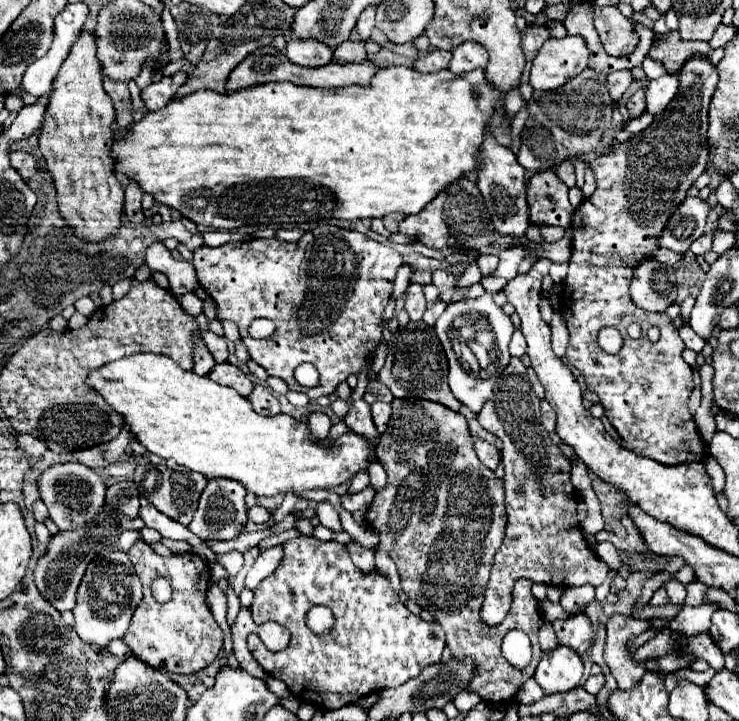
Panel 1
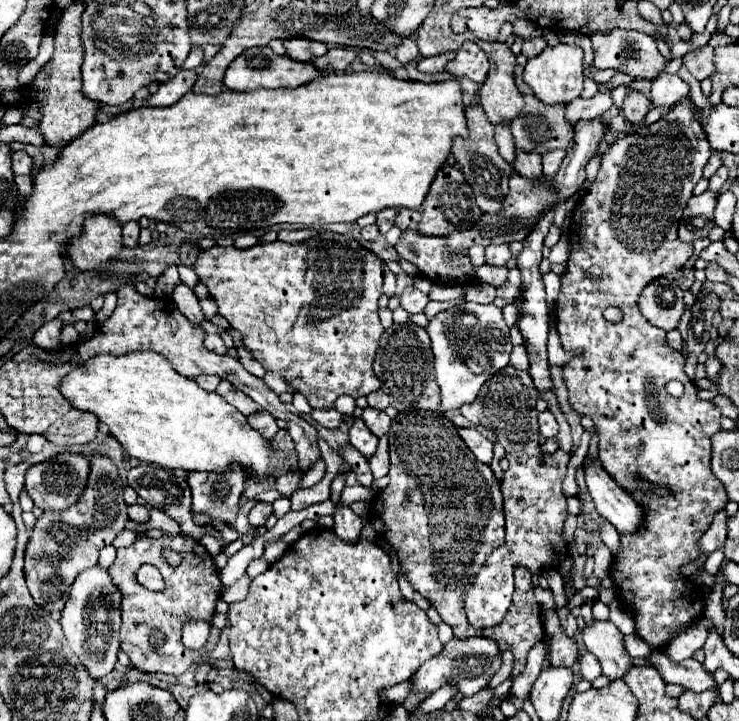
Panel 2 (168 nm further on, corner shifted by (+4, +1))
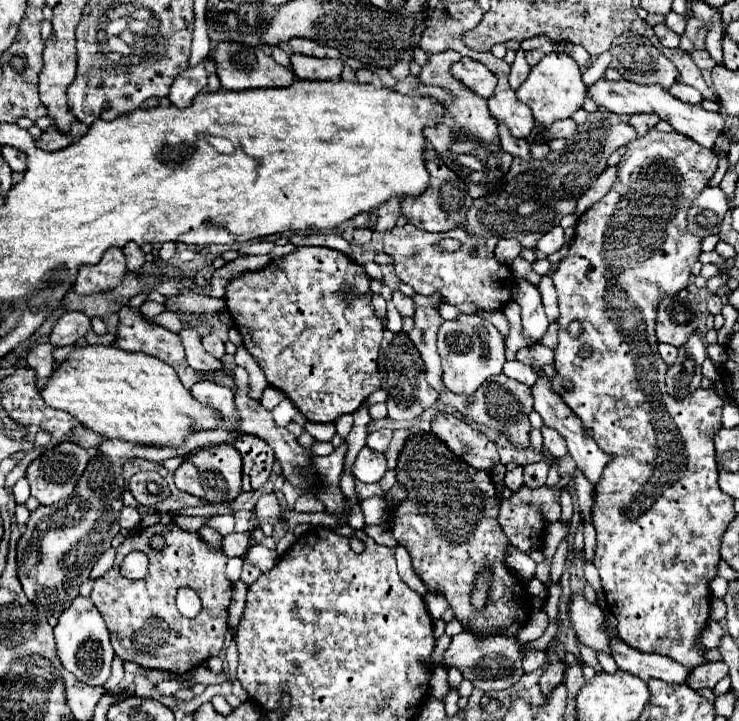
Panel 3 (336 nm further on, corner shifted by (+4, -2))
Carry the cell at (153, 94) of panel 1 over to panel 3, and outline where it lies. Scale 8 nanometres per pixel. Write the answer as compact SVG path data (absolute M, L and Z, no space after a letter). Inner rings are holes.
M198 63L196 67L188 67L188 71L180 73L170 89L170 101L176 107L190 107L194 97L206 89L208 83L208 71L204 63Z

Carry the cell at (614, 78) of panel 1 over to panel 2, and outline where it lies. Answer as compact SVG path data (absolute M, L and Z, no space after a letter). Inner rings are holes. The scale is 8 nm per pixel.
M604 90L592 96L590 100L584 100L584 98L572 100L572 104L568 106L566 118L570 124L576 124L578 120L594 120L594 118L600 118L610 106L612 106L612 90Z

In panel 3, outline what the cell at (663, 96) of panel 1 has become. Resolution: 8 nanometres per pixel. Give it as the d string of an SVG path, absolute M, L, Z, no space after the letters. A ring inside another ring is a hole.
M676 83L676 85L672 85L670 87L670 93L674 95L674 97L678 97L680 101L684 101L684 103L692 103L692 105L698 105L698 103L702 103L702 95L700 95L700 91L696 91L694 87L690 87L690 85L684 85L684 83Z

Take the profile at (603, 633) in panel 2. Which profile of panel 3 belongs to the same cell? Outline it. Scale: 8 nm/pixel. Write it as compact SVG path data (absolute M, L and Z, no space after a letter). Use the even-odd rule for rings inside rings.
M572 593L570 605L568 605L570 623L578 635L578 639L596 649L596 651L610 651L608 635L604 629L604 617L602 609L598 605L592 605L586 601L584 593Z

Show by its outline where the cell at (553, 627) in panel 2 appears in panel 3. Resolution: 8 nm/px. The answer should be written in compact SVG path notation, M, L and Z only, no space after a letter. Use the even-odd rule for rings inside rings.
M554 661L546 667L546 671L540 677L540 691L544 697L548 697L552 693L552 689L556 689L556 685L560 685L564 679L564 663L562 661Z

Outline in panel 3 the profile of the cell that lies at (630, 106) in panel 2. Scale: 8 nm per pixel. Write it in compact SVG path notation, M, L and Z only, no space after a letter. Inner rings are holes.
M632 115L632 117L626 117L626 121L628 121L628 123L636 129L636 133L642 137L642 135L646 135L650 129L654 129L660 119L656 119L656 115Z

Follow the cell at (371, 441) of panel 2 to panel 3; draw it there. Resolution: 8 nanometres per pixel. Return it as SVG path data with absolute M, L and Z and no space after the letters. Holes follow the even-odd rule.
M364 447L352 467L352 475L362 483L378 483L386 473L386 457Z

